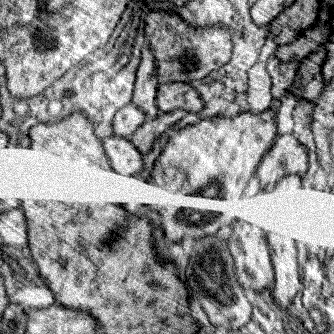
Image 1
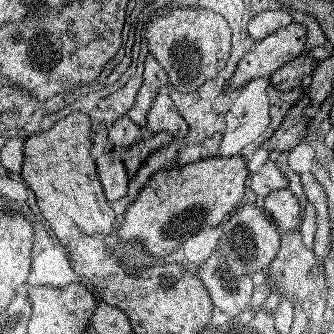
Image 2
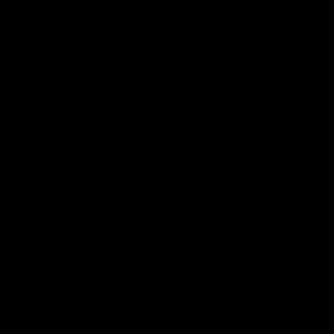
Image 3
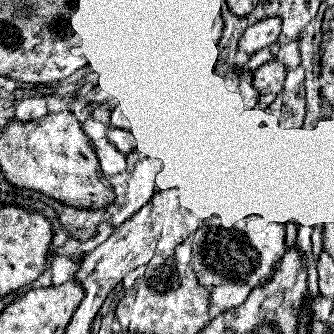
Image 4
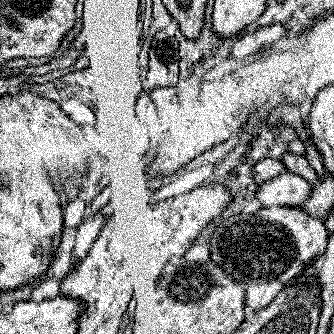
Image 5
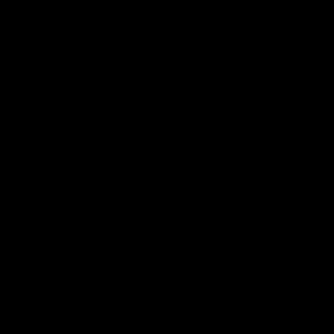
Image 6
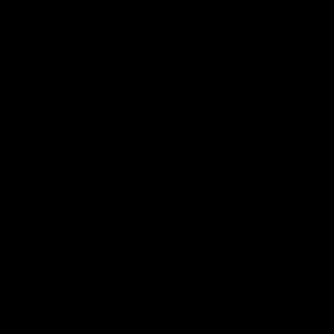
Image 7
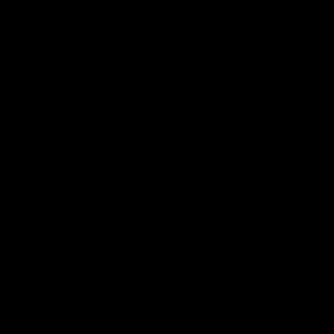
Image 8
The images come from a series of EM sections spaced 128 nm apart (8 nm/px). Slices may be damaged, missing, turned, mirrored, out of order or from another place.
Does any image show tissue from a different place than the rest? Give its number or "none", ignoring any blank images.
none

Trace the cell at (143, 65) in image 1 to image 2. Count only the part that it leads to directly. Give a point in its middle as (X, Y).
(154, 77)

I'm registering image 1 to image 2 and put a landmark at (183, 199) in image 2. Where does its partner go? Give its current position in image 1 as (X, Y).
(191, 186)

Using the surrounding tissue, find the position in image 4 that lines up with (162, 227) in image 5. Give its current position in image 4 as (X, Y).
(156, 228)

